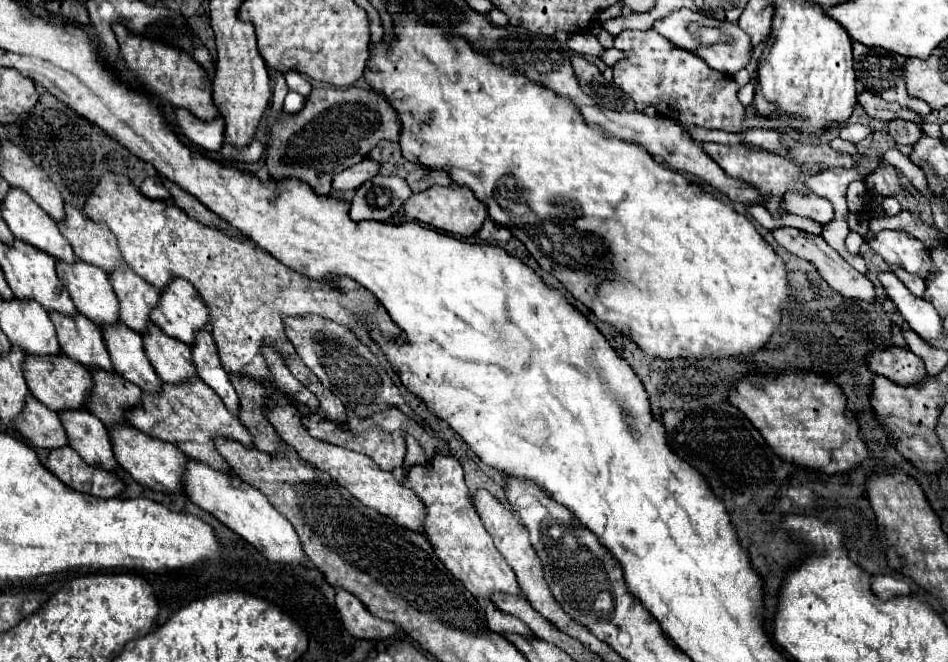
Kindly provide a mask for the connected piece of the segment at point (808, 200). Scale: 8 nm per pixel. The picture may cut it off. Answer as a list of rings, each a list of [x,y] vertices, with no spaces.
[[[817,194],[809,196],[785,196],[785,210],[803,218],[811,218],[819,224],[827,224],[833,220],[835,212],[829,200],[819,198]]]

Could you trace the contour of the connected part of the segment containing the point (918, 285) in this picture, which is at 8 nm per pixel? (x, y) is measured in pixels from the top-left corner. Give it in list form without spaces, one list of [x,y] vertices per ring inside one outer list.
[[[891,266],[891,270],[893,270],[893,274],[895,274],[897,278],[903,280],[903,284],[909,288],[911,294],[915,294],[915,296],[923,296],[923,294],[925,294],[925,280],[921,280],[921,278],[915,276],[915,274],[905,272],[903,268],[893,268],[893,266]]]

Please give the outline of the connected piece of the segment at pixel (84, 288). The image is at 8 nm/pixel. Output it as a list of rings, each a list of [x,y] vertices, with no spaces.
[[[57,262],[57,276],[69,290],[75,308],[93,324],[111,326],[119,322],[119,302],[107,272],[89,264]]]

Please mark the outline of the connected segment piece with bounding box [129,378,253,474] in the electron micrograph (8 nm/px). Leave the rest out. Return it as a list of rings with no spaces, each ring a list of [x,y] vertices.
[[[199,378],[177,388],[163,384],[161,394],[145,394],[141,408],[137,408],[133,416],[129,416],[129,424],[153,438],[173,442],[185,456],[209,464],[211,468],[225,474],[233,474],[233,470],[223,460],[223,456],[219,456],[215,448],[215,438],[221,436],[227,440],[237,440],[245,448],[253,448],[253,436],[249,434],[249,430],[233,414],[229,414],[221,398]]]

